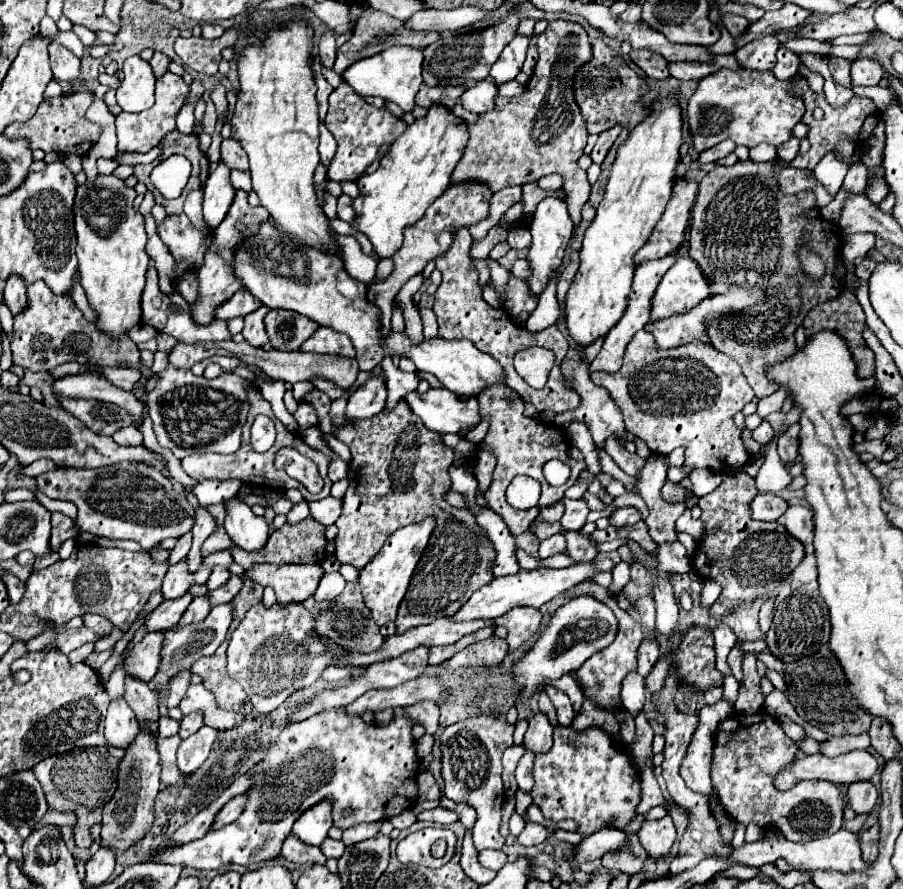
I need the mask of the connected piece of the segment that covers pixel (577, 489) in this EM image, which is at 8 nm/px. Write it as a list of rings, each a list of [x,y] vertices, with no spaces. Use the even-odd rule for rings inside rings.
[[[583,470],[578,481],[571,486],[564,494],[564,497],[570,499],[579,499],[582,497],[589,487],[589,481],[594,477],[589,470]]]

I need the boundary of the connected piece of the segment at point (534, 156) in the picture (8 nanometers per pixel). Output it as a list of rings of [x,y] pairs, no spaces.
[[[563,19],[551,21],[543,33],[535,35],[535,41],[539,59],[525,85],[527,95],[515,95],[509,99],[499,95],[495,101],[497,107],[479,115],[475,125],[469,125],[469,143],[451,175],[451,183],[475,179],[487,183],[493,191],[499,191],[507,185],[535,183],[547,173],[559,173],[563,177],[569,215],[577,227],[591,185],[587,173],[577,165],[587,143],[587,125],[575,101],[573,85],[575,73],[593,57],[591,41],[579,23]]]

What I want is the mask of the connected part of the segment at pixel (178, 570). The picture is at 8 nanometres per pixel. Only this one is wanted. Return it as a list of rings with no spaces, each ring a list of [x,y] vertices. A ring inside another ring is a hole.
[[[187,557],[181,559],[179,563],[171,565],[165,579],[163,579],[163,599],[175,599],[181,597],[191,585],[196,583],[205,584],[209,578],[212,569],[200,567],[197,572],[189,573],[189,563]]]

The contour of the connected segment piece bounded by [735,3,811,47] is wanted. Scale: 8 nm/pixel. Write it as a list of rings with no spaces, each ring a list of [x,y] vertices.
[[[785,3],[781,9],[765,13],[759,21],[751,23],[747,33],[737,37],[735,43],[737,47],[743,47],[745,43],[749,43],[751,39],[763,37],[767,33],[775,33],[775,31],[787,31],[787,29],[797,29],[799,25],[805,23],[805,19],[811,15],[809,9],[799,9],[799,5],[791,5]]]

